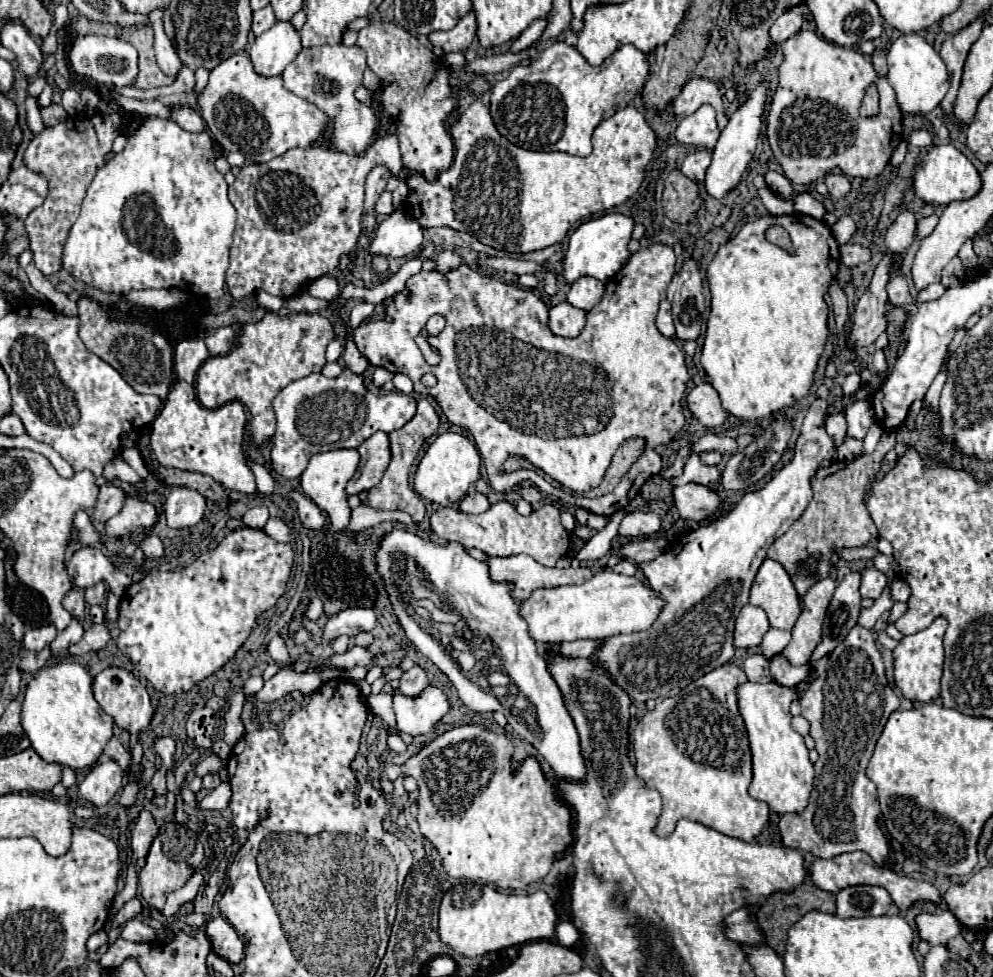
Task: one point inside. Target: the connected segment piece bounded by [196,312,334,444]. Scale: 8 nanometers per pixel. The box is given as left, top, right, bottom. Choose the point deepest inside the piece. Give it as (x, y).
(281, 348)

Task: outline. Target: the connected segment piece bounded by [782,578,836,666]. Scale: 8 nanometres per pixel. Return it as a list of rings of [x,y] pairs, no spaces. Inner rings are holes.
[[[832,578],[818,580],[804,596],[802,614],[792,628],[792,640],[782,650],[790,664],[802,666],[810,660],[814,648],[822,640],[822,624],[826,616],[826,608],[836,590],[836,582]]]

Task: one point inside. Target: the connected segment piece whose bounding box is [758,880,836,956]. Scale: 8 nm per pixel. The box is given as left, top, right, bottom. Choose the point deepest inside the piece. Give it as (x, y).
(780, 910)

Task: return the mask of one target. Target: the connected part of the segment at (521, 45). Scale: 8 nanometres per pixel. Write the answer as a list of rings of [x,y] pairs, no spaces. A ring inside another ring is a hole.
[[[538,18],[538,20],[534,20],[534,22],[512,42],[510,52],[516,54],[516,52],[522,52],[522,50],[530,48],[532,44],[536,44],[536,42],[540,40],[540,36],[544,34],[546,24],[548,24],[548,18]]]

